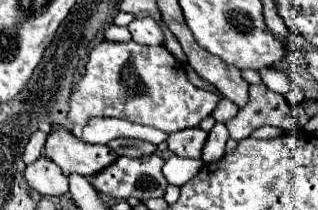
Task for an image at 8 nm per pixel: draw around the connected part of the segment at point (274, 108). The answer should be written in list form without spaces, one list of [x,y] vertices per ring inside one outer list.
[[[250,85],[250,101],[234,119],[226,121],[226,129],[232,139],[240,141],[264,125],[282,131],[296,131],[300,121],[282,95],[270,91],[266,85]]]

